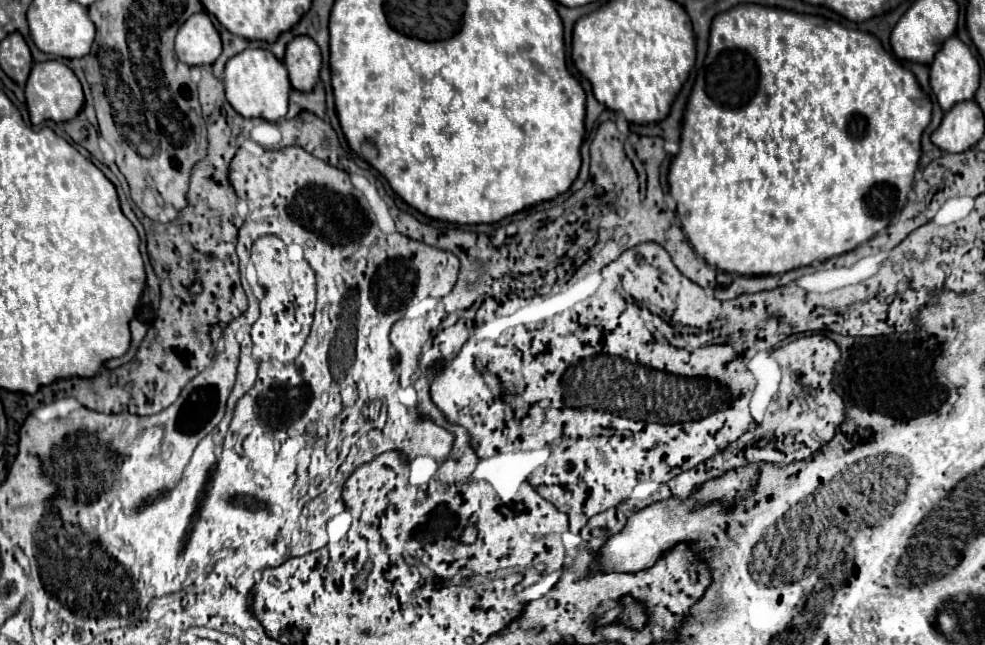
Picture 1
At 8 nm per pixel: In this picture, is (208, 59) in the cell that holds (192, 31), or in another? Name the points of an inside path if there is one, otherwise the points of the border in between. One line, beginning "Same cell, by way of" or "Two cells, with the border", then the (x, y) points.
Same cell, by way of (205, 44)

